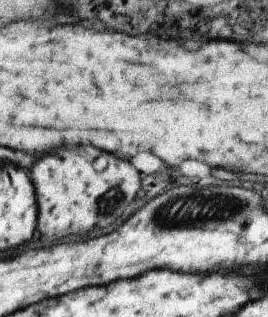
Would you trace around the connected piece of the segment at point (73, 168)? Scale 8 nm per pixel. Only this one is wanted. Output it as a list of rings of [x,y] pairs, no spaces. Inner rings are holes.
[[[90,145],[58,149],[50,155],[44,155],[28,173],[38,203],[38,231],[54,241],[70,235],[86,235],[90,231],[114,225],[124,215],[140,189],[140,173],[130,165],[130,161],[118,159]],[[100,155],[106,157],[108,165],[98,173],[92,163]]]

